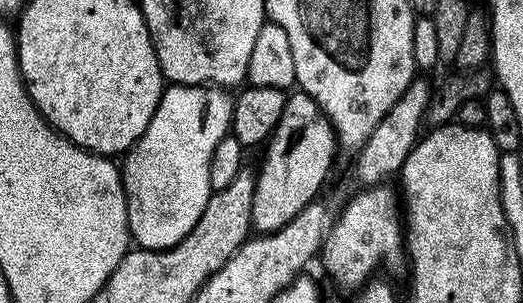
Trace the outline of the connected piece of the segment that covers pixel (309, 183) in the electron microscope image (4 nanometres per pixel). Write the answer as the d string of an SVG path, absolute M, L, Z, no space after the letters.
M288 93L285 110L281 112L281 120L277 120L277 128L267 139L265 149L262 151L263 163L257 166L251 213L251 228L256 235L272 234L285 228L285 224L289 224L289 220L293 220L297 212L301 212L320 197L319 189L326 184L327 177L331 174L331 165L335 162L335 150L337 151L335 129L323 114L323 109L305 93Z

